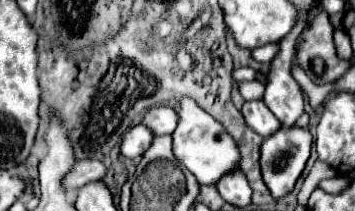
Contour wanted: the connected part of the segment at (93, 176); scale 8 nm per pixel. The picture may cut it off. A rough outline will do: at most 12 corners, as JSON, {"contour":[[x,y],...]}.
{"contour":[[95,159],[77,161],[63,177],[67,193],[97,181],[105,165]]}

